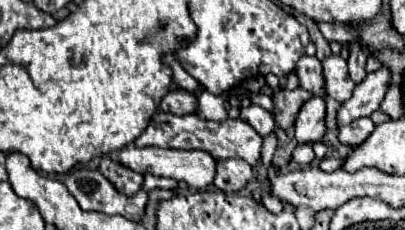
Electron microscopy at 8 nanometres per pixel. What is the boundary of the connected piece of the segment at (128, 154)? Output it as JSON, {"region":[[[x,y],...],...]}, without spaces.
{"region":[[[129,146],[129,148],[123,148],[115,154],[115,158],[129,166],[131,170],[139,172],[139,174],[155,174],[155,176],[165,176],[165,178],[173,178],[173,180],[185,180],[189,184],[189,188],[193,190],[199,190],[199,192],[205,192],[209,184],[213,184],[213,178],[215,178],[215,158],[209,154],[209,152],[203,152],[203,150],[167,150],[167,148],[155,148],[155,146],[149,146],[149,148],[137,148],[137,146]]]}

